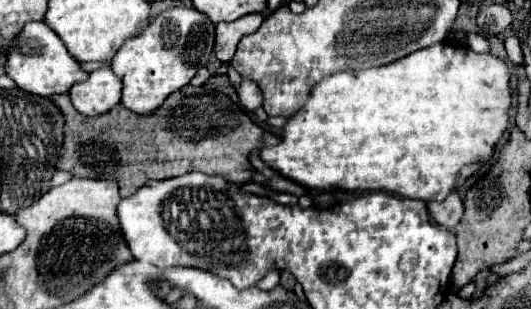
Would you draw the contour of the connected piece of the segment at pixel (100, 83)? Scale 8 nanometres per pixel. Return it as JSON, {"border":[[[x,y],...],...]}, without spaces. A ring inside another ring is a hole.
{"border":[[[110,66],[90,72],[88,80],[74,84],[68,92],[74,108],[84,116],[100,116],[120,102],[122,82]]]}

